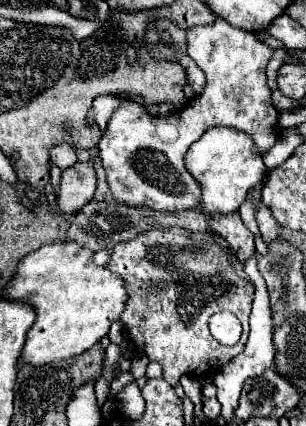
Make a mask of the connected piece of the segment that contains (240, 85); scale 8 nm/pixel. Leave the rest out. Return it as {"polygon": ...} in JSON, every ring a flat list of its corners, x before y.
{"polygon":[[216,18,214,24,208,26,192,26,188,28,188,56,198,64,198,68,206,76,204,92,190,100,182,110,172,112,170,116,152,116,146,112,144,106,136,102,124,100,124,104,112,114,106,132,100,140,100,156,106,170,106,184,114,204,136,206,136,208,150,208,150,210,186,210,194,208,200,202,200,188,196,180,188,176,184,168,184,154,192,142,196,142,208,128,226,126,246,132,254,140,254,148,264,154,272,148,280,136,278,126,278,110,272,106,266,82,266,64,270,62,274,50,262,44,252,32,240,30,226,22,224,18]]}

